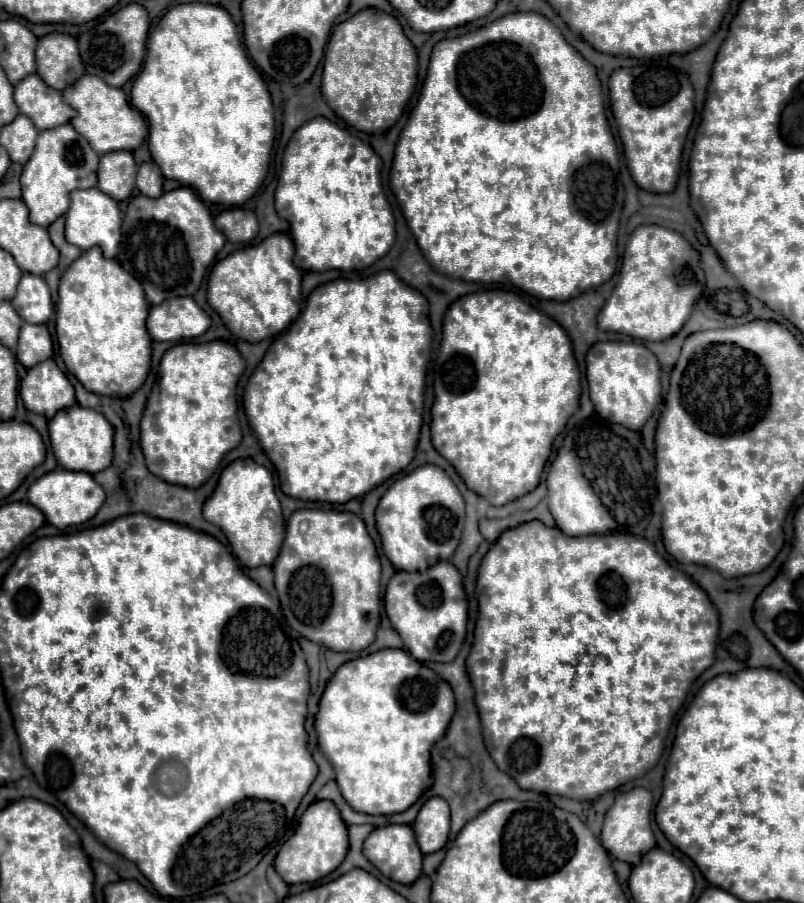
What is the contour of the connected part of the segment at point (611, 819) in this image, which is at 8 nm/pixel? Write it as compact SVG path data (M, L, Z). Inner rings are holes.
M635 787L631 791L619 793L615 797L615 803L607 809L601 829L601 843L615 859L625 861L629 865L637 865L641 857L655 847L655 837L651 831L651 803L651 793L643 787Z

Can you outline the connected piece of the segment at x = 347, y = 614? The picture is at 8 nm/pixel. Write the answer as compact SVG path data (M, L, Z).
M325 509L295 511L273 573L281 611L299 635L333 651L363 651L373 643L379 627L381 563L361 517Z

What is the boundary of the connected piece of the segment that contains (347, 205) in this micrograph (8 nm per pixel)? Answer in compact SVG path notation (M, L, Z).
M325 117L303 123L289 139L283 153L283 169L275 189L277 215L291 225L291 237L295 243L295 265L301 271L327 271L341 269L353 271L373 265L383 257L395 241L395 223L389 203L381 197L381 159L377 153L353 139L339 125Z

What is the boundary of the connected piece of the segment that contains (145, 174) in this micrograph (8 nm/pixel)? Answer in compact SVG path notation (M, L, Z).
M143 163L139 167L137 189L147 197L159 197L163 193L163 175L155 163Z

